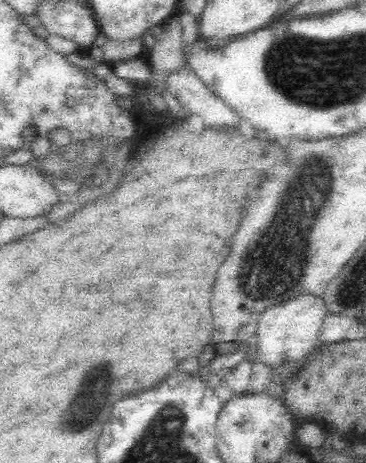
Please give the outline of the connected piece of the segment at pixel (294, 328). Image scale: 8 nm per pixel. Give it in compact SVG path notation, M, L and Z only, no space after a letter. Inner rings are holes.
M304 293L294 298L277 302L263 310L256 330L259 344L260 366L268 368L271 364L289 363L305 357L320 343L318 334L326 315L329 313L322 295Z

